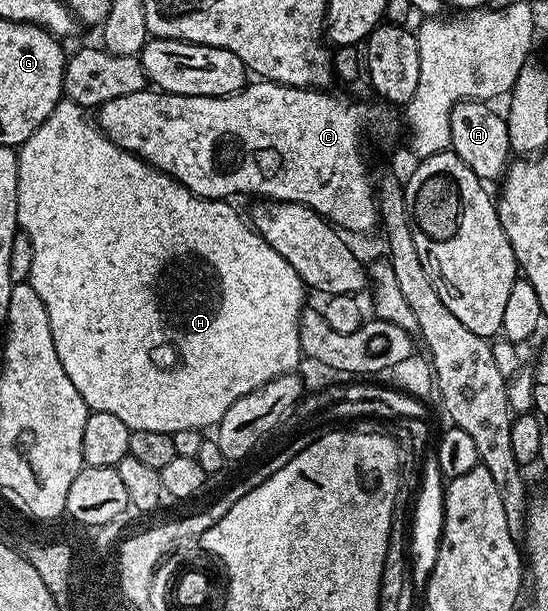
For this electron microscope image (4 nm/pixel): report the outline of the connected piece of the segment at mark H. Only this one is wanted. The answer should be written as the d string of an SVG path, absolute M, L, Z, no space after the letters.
M65 99L63 102L56 104L54 110L46 118L46 122L42 122L42 126L38 126L38 130L34 130L34 134L30 134L30 138L25 144L19 145L18 148L18 214L16 215L16 223L19 231L24 232L32 239L32 265L28 268L27 279L30 281L32 289L38 294L38 298L42 298L42 306L46 306L46 314L50 318L50 330L54 338L54 350L58 350L58 358L62 362L62 370L66 370L66 378L70 378L70 382L74 382L74 390L78 390L78 394L82 394L82 398L88 404L89 409L94 412L105 412L106 414L115 414L117 418L122 418L122 422L126 422L126 426L132 431L162 431L167 433L177 432L178 430L197 430L211 429L219 424L222 414L226 414L226 410L230 410L232 403L238 398L242 398L246 394L250 394L254 390L258 390L266 382L270 382L275 376L286 376L297 371L300 360L302 361L302 353L300 351L300 313L306 307L304 295L306 289L302 278L298 278L298 274L294 270L294 266L290 266L290 262L286 262L286 258L282 258L280 254L264 238L259 236L256 229L252 227L247 219L244 220L231 208L227 199L207 200L195 194L188 188L183 188L173 176L168 176L165 172L160 172L154 166L150 166L144 160L138 159L134 154L130 154L126 150L122 150L114 142L110 142L110 138L100 131L95 123L88 121L89 113L76 105L73 100Z

